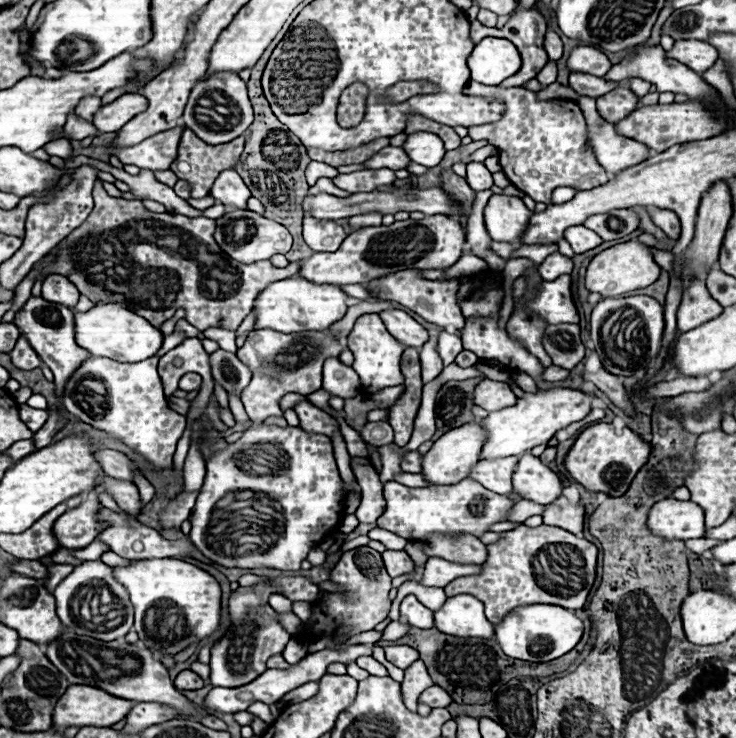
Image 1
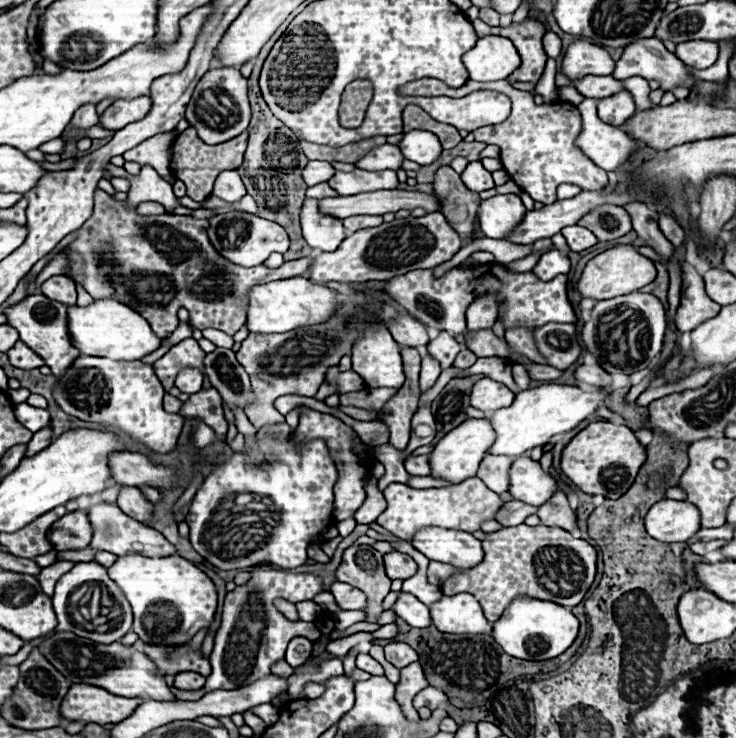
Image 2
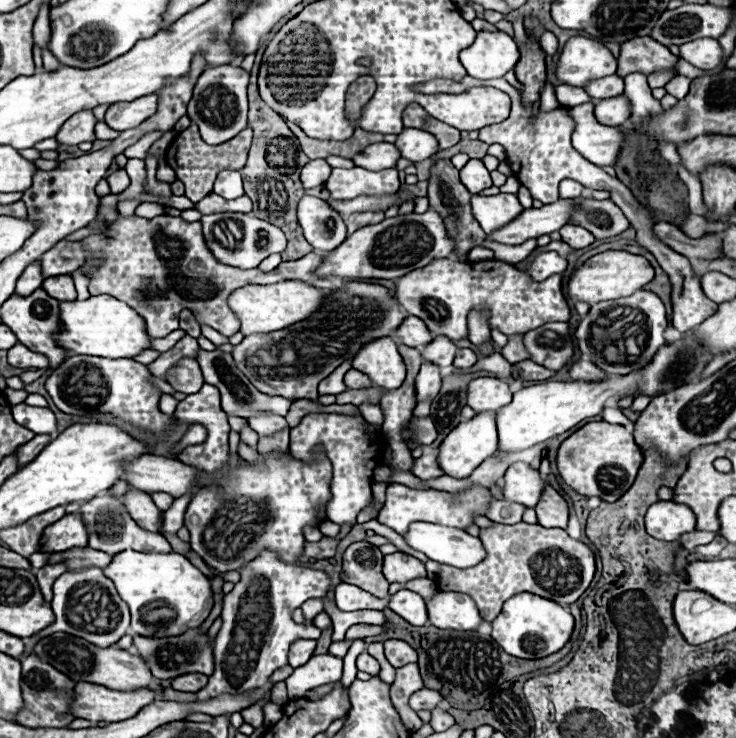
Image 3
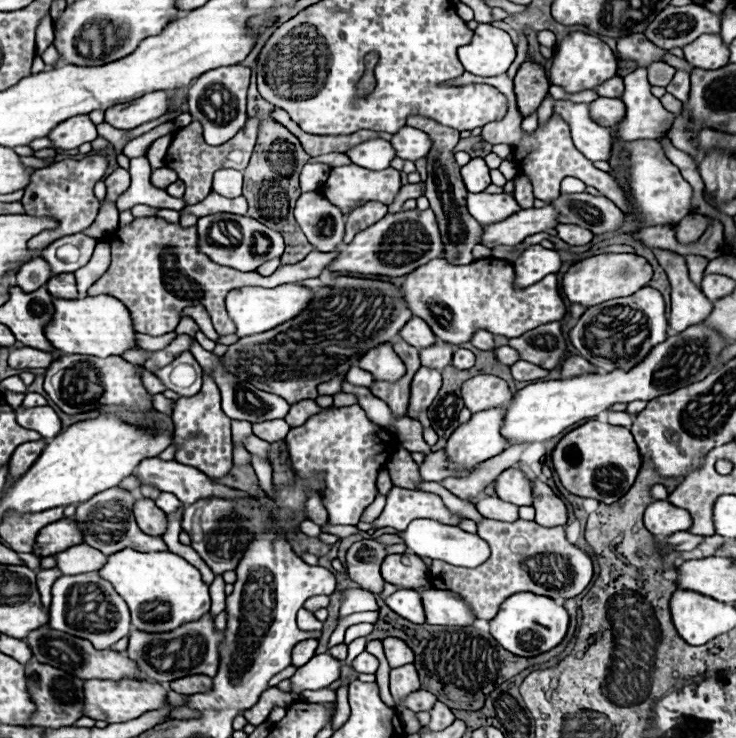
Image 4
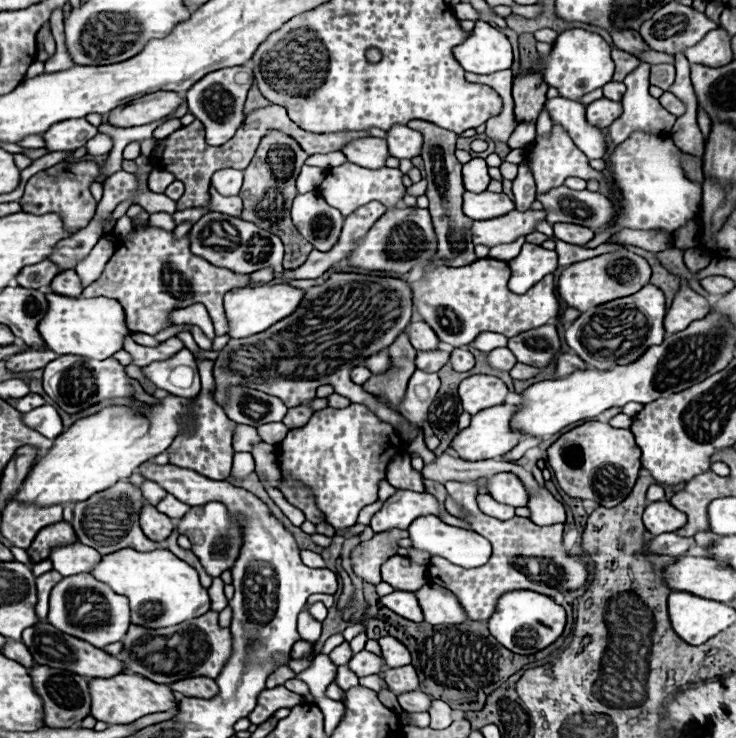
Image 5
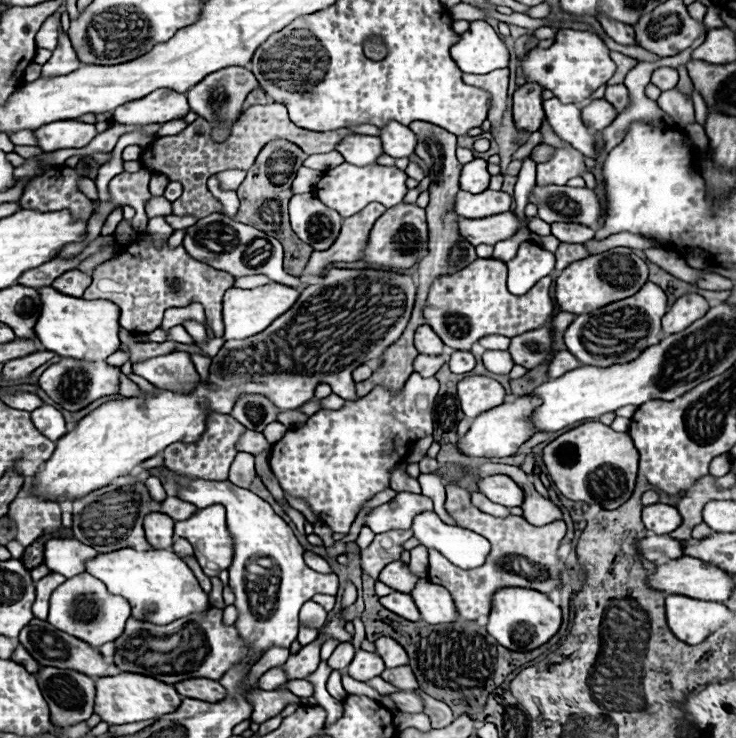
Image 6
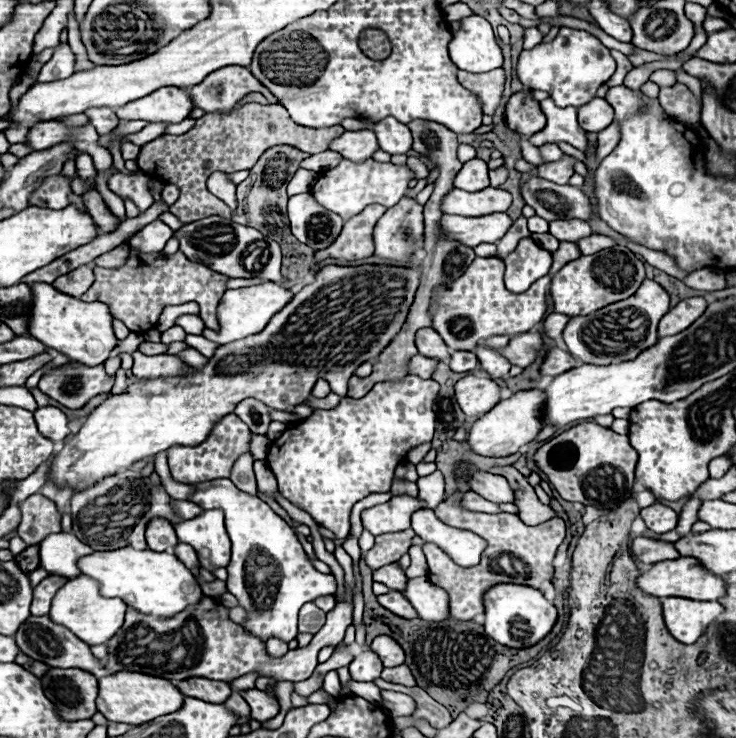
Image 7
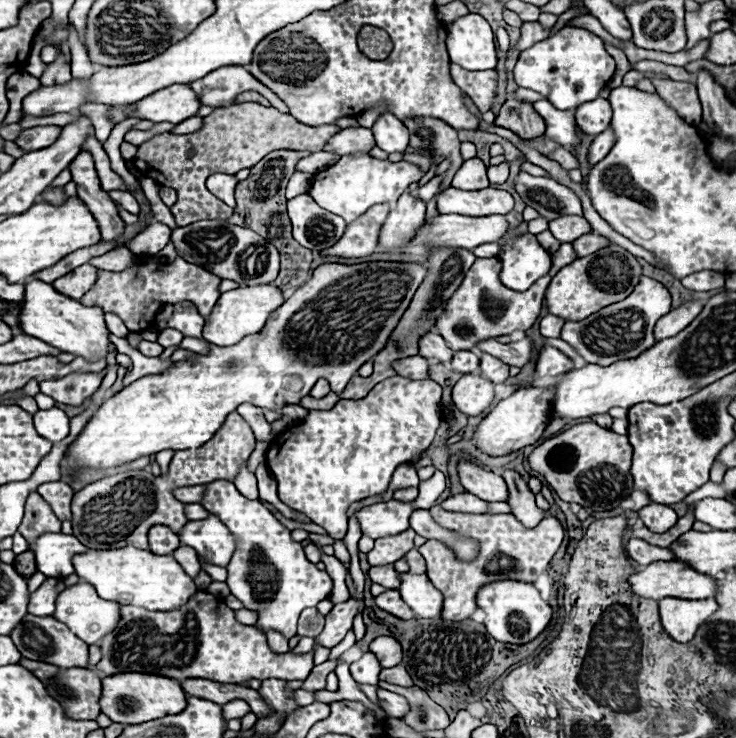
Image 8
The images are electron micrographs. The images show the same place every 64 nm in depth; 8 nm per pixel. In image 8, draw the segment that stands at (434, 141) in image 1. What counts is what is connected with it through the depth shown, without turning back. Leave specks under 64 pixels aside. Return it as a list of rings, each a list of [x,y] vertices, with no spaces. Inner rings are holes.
[[[390,112],[380,114],[372,126],[372,134],[376,144],[388,154],[406,152],[408,148],[408,128]]]

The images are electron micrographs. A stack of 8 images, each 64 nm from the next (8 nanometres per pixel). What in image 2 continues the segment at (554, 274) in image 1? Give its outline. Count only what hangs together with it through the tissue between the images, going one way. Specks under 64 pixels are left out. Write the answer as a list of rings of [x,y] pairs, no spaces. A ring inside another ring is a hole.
[[[550,250],[540,256],[538,264],[532,268],[532,274],[536,274],[538,280],[552,280],[558,274],[568,274],[570,260],[568,256],[562,256],[558,250]]]

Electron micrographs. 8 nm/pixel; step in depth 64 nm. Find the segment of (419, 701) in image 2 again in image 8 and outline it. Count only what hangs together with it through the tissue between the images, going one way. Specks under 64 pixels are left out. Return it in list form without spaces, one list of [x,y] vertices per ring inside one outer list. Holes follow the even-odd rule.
[[[378,688],[376,694],[378,694],[380,708],[384,708],[390,718],[402,718],[408,712],[408,702],[404,700],[404,696],[388,692],[384,688]]]

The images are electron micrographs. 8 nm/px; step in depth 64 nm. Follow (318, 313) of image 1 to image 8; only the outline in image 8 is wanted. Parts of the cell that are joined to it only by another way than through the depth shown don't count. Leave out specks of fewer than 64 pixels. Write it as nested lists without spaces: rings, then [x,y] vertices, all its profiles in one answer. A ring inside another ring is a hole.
[[[272,284],[228,290],[228,292],[220,294],[216,306],[212,308],[208,322],[204,326],[204,338],[212,344],[218,344],[218,346],[232,346],[236,342],[240,342],[240,338],[258,332],[264,326],[268,314],[272,310],[276,310],[278,306],[282,306],[282,302],[284,302],[282,292]]]

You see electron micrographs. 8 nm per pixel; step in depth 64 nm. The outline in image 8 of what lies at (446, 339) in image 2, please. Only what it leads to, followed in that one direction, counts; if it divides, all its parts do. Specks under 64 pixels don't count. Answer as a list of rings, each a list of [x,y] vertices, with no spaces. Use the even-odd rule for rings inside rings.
[[[422,356],[404,358],[400,362],[394,362],[392,368],[396,370],[398,376],[410,378],[410,380],[424,380],[424,378],[428,378],[428,360],[422,358]]]

